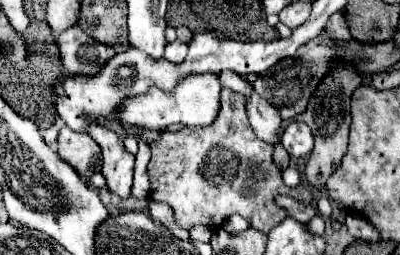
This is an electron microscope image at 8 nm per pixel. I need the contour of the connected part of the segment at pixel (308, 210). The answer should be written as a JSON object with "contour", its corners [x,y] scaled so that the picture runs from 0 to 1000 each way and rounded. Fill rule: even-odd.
{"contour":[[[693,776],[693,800],[708,808],[728,855],[763,871],[763,878],[793,839],[793,824],[783,808],[768,808],[758,792],[738,792],[733,776]]]}

